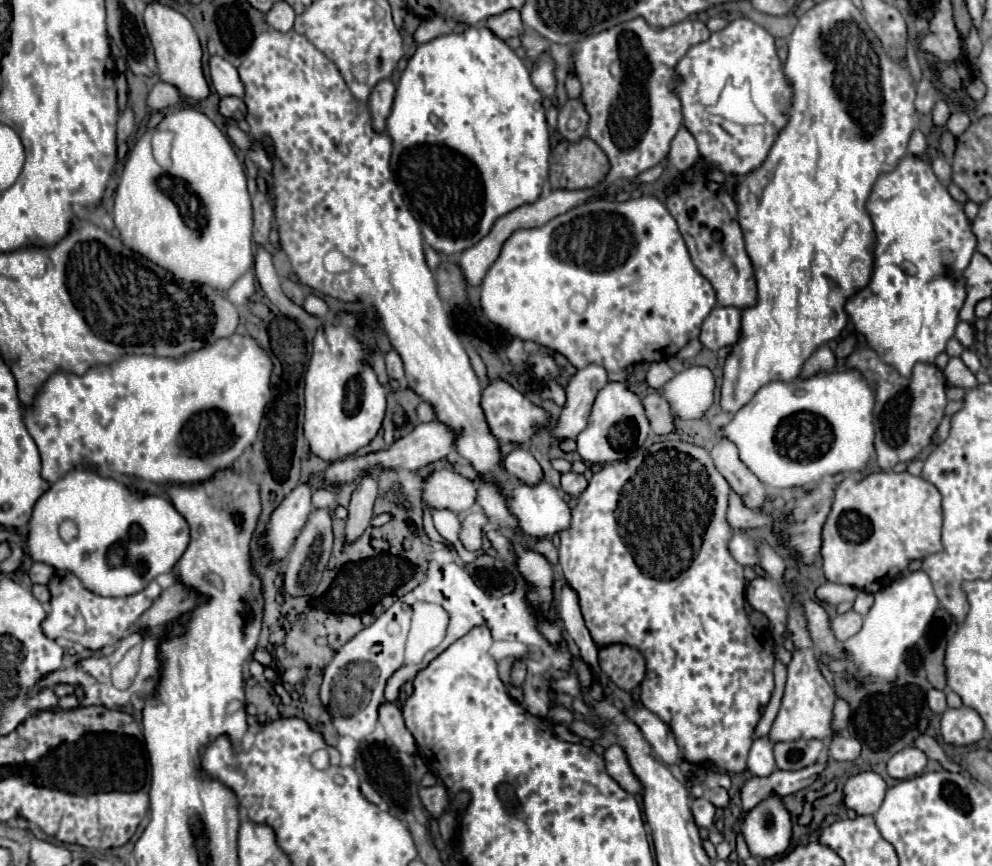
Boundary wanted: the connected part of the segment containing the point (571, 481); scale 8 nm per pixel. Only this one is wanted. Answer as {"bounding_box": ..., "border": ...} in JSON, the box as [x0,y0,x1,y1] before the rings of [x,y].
{"bounding_box":[561,472,587,498],"border":[[[567,472],[567,474],[563,474],[561,476],[561,488],[569,494],[569,496],[573,496],[573,498],[579,498],[581,494],[583,494],[583,490],[587,488],[587,480],[585,480],[585,476],[581,476],[581,474],[573,474],[573,472]]]}

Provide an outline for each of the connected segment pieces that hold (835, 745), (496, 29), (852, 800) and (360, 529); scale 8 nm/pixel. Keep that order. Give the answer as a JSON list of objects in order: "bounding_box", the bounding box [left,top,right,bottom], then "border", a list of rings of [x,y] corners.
[{"bounding_box":[829,736,861,762],"border":[[[835,736],[829,742],[829,756],[841,762],[853,762],[861,754],[861,742],[855,738]]]},{"bounding_box":[487,10,523,40],"border":[[[507,10],[499,16],[487,18],[487,28],[501,40],[523,34],[523,22],[521,22],[521,16],[517,10]]]},{"bounding_box":[845,772,887,814],"border":[[[875,772],[851,776],[845,784],[845,804],[857,814],[875,814],[885,798],[887,784]]]},{"bounding_box":[345,474,377,544],"border":[[[365,474],[357,490],[353,492],[351,504],[349,504],[349,516],[347,516],[347,526],[345,526],[345,542],[353,544],[371,524],[373,518],[373,502],[377,498],[377,476],[375,474]]]}]

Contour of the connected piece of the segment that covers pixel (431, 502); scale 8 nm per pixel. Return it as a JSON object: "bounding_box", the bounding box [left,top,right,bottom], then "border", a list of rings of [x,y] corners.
{"bounding_box":[421,468,477,512],"border":[[[441,468],[425,478],[421,500],[433,510],[447,508],[451,512],[463,512],[473,506],[475,496],[477,488],[471,480],[459,476],[451,468]]]}

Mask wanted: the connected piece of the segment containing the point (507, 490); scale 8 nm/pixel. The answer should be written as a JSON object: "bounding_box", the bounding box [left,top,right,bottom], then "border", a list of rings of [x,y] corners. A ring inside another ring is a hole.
{"bounding_box":[501,478,571,538],"border":[[[513,478],[513,480],[503,480],[501,488],[503,488],[503,494],[509,496],[511,512],[517,516],[519,526],[527,536],[551,538],[553,534],[557,534],[557,532],[561,532],[561,530],[565,530],[569,526],[571,510],[565,504],[565,500],[561,498],[559,490],[555,490],[549,482],[541,482],[537,486],[525,486],[523,482]]]}

